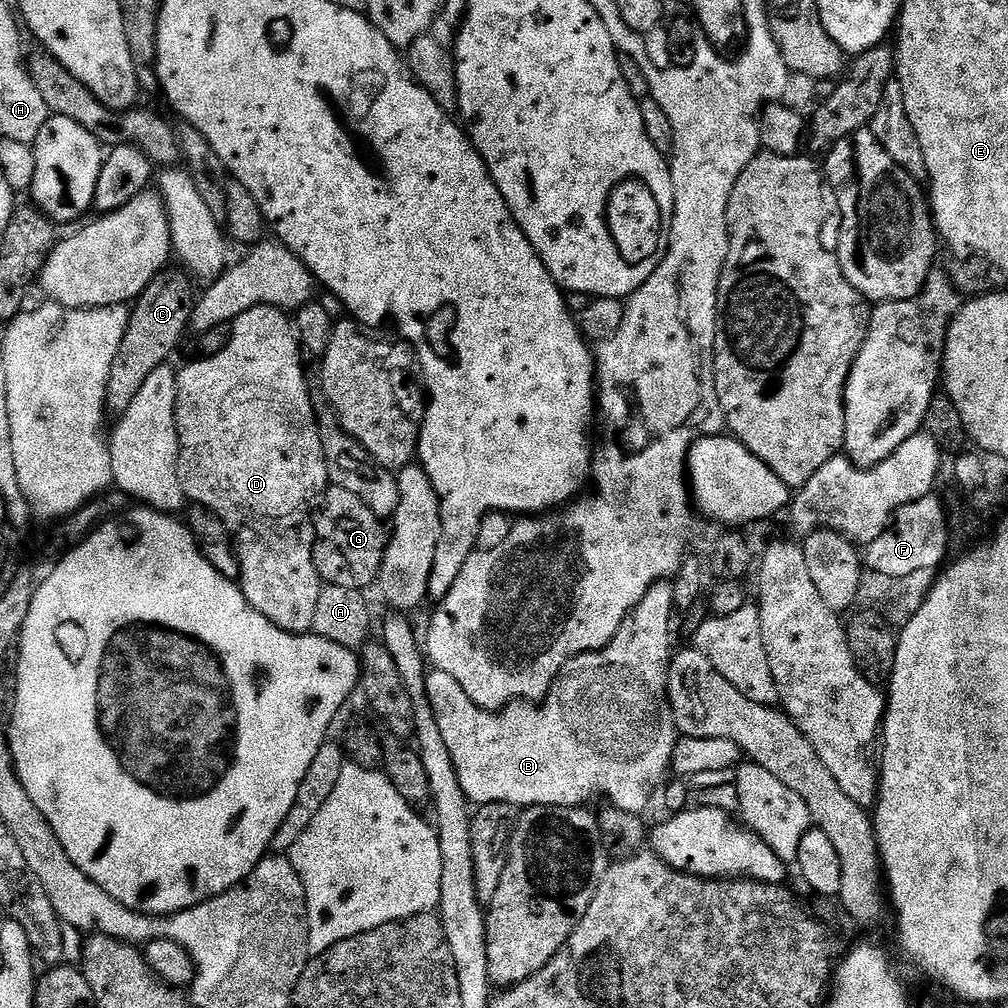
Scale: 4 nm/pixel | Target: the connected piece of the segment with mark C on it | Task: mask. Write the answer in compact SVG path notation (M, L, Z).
M165 270L155 276L147 290L131 305L126 334L122 338L122 346L118 346L118 358L114 358L114 366L110 366L109 413L122 413L126 406L130 406L130 402L134 402L138 390L142 390L146 383L146 378L150 378L154 370L165 367L171 361L168 359L175 354L180 339L181 344L185 339L184 331L189 331L194 307L193 281L184 272L185 277L180 272L172 271Z

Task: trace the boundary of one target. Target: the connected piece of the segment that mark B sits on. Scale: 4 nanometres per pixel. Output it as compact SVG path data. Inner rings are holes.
M671 583L655 584L644 595L642 602L638 602L635 610L625 618L618 634L614 634L614 638L607 646L596 652L583 652L581 656L575 656L574 659L566 662L566 666L558 674L558 678L553 682L551 690L541 704L513 702L499 712L488 712L485 708L480 708L474 702L470 702L470 698L466 698L466 690L462 690L462 686L458 686L458 682L454 682L454 678L450 678L450 674L435 670L429 671L427 673L428 681L426 682L428 701L434 710L434 718L438 721L438 730L446 741L446 750L450 750L450 758L454 762L458 782L462 782L462 790L466 790L469 801L476 806L490 802L506 802L507 804L515 804L521 810L534 808L537 804L579 808L587 805L589 803L587 800L592 795L596 795L605 796L608 799L607 803L618 810L644 814L644 811L648 808L648 803L652 800L652 795L656 792L656 787L658 787L658 792L661 785L665 783L664 775L669 775L672 767L672 755L678 739L674 714L668 701L668 663L674 655L672 648L674 628L673 625L671 628L670 625L664 624L664 612L673 611L673 608Z

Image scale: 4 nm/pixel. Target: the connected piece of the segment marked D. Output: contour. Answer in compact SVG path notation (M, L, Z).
M263 304L242 313L232 321L232 337L228 345L218 354L205 360L192 360L176 373L178 382L178 402L176 403L176 425L180 439L180 481L184 487L184 495L193 505L208 508L228 527L234 537L234 551L240 560L240 588L244 591L246 602L262 614L262 618L270 618L274 626L287 632L308 634L313 631L314 614L317 613L318 598L322 581L316 563L316 529L313 524L314 505L321 499L322 493L329 487L330 481L326 470L326 458L322 454L322 438L318 423L317 405L312 405L312 396L308 393L308 380L304 377L304 360L300 342L289 313L282 308L271 308Z

